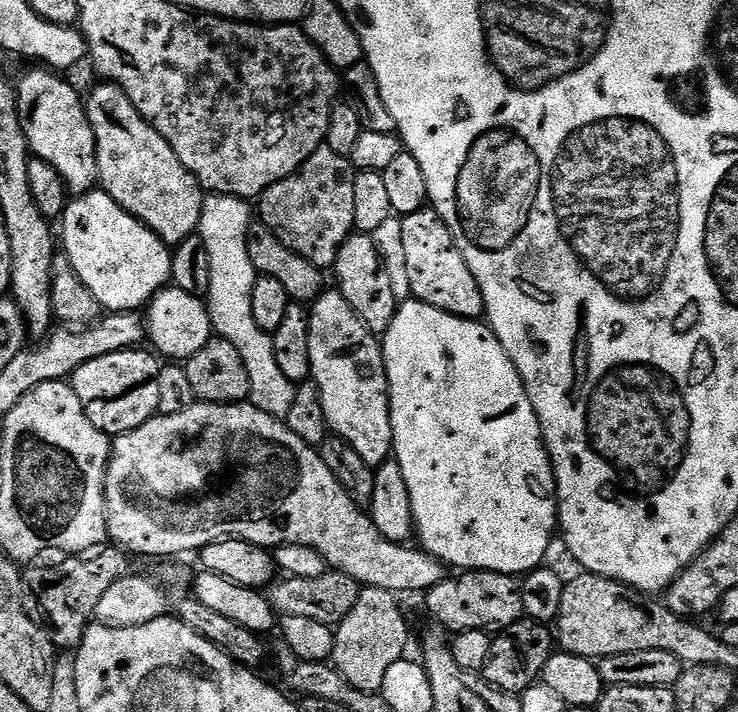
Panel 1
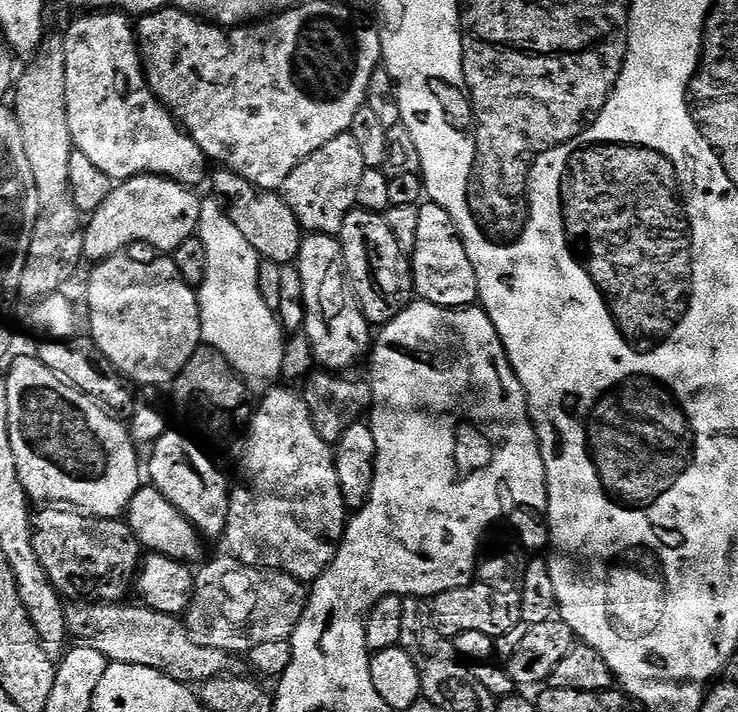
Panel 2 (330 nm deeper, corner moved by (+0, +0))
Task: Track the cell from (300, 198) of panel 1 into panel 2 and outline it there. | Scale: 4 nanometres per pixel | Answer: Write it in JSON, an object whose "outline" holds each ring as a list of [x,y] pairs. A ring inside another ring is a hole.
{"outline":[[[351,134],[334,138],[302,161],[288,175],[282,189],[283,198],[294,210],[301,229],[308,234],[339,237],[346,218],[357,207],[358,182],[362,182],[364,170],[362,150],[358,150],[358,142],[354,142]]]}

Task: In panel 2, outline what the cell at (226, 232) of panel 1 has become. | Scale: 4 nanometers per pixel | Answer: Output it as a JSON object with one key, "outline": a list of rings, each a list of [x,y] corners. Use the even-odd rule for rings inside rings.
{"outline":[[[211,199],[201,203],[198,229],[200,240],[206,246],[206,278],[198,286],[203,343],[221,352],[249,381],[277,379],[282,370],[286,336],[277,313],[266,306],[258,290],[260,256],[254,246],[242,238],[242,230],[230,222],[223,203]]]}

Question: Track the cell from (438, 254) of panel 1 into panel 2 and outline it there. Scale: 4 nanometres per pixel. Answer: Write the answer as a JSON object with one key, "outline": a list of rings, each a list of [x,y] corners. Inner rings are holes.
{"outline":[[[431,202],[419,205],[418,242],[410,253],[412,287],[415,295],[427,304],[443,308],[466,308],[477,303],[480,291],[476,268],[466,254],[466,246],[460,241],[460,231],[454,226],[450,214],[442,206]]]}

